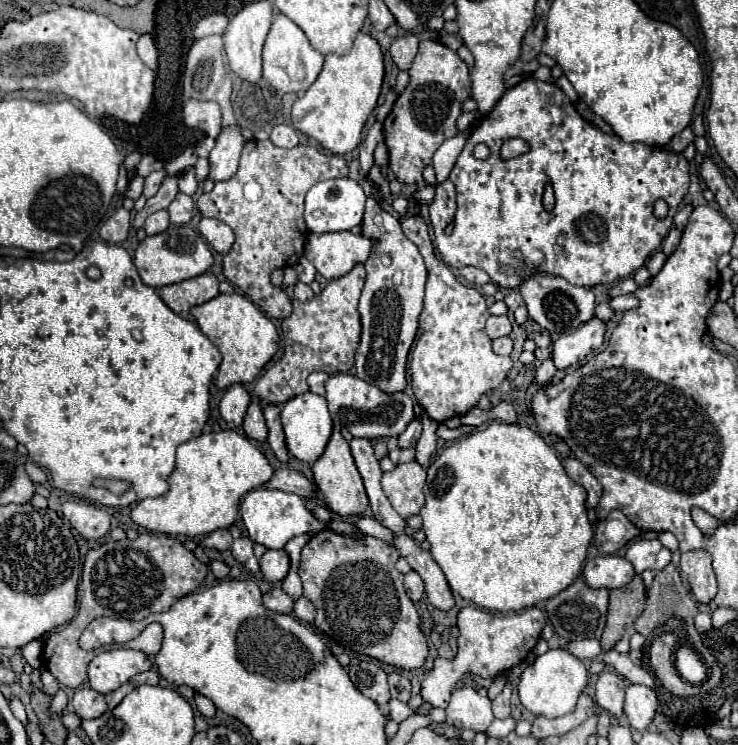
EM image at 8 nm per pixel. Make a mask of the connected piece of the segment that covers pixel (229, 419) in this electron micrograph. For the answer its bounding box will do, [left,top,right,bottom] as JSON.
[219,384,251,428]

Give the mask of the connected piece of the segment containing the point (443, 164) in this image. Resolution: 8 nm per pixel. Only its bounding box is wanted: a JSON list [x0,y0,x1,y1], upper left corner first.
[433,126,475,184]

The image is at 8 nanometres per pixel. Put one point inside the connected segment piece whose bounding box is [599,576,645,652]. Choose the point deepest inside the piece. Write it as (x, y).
(625, 604)

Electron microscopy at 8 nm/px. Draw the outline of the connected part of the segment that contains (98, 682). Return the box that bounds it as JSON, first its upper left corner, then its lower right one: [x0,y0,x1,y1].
[89,648,151,694]

